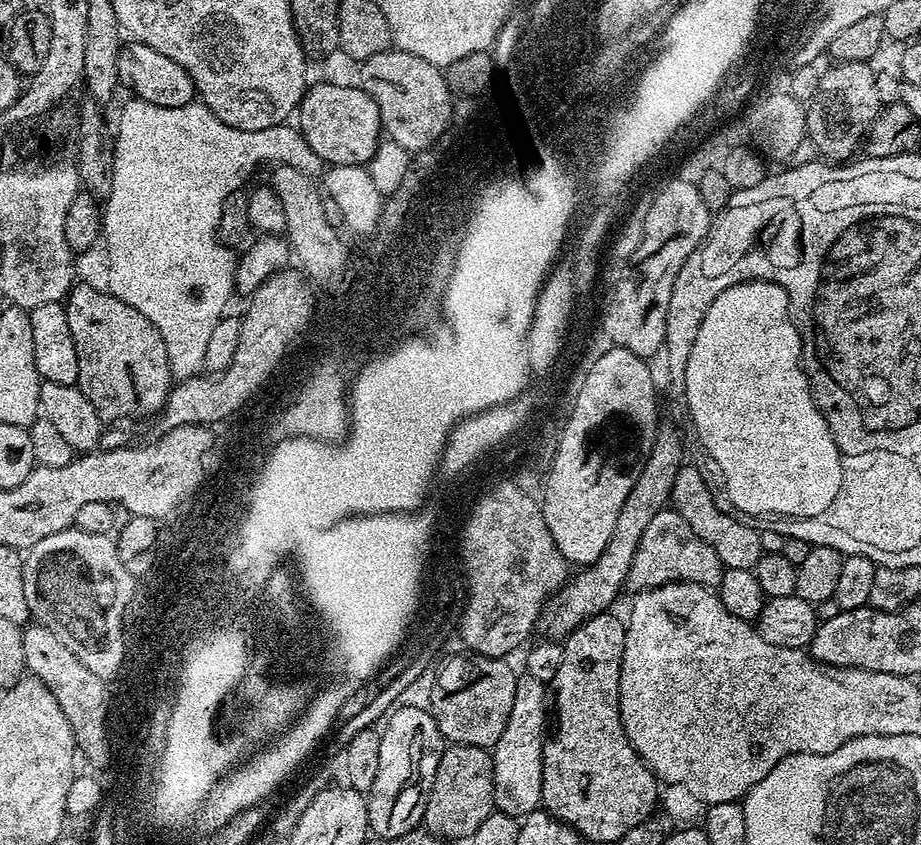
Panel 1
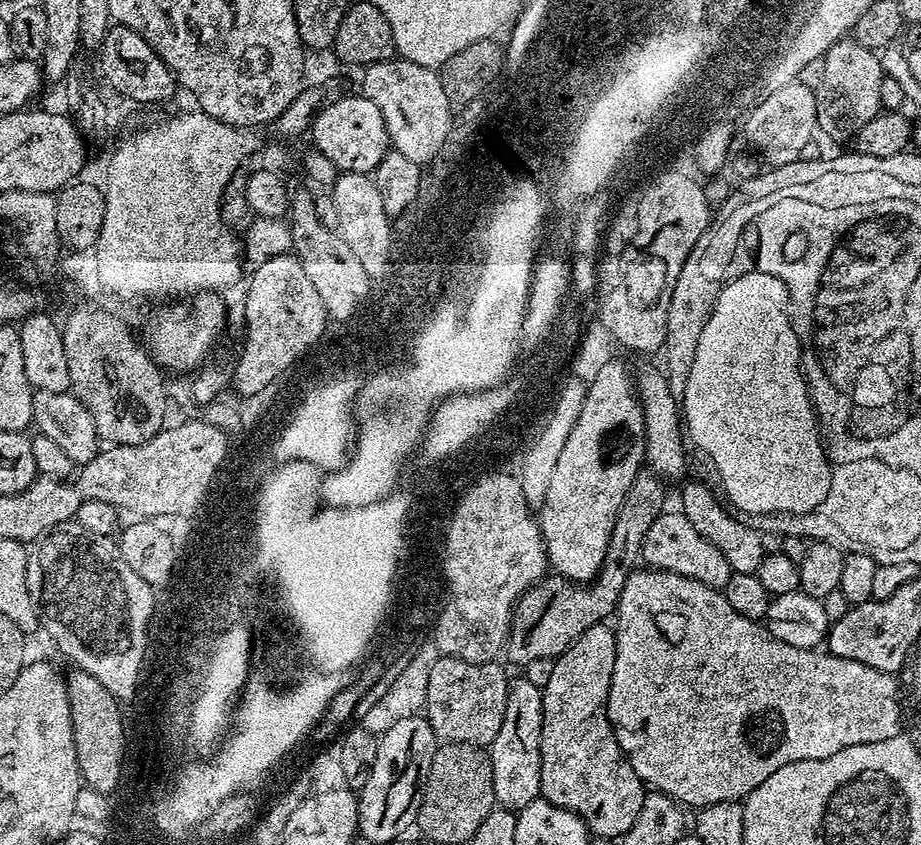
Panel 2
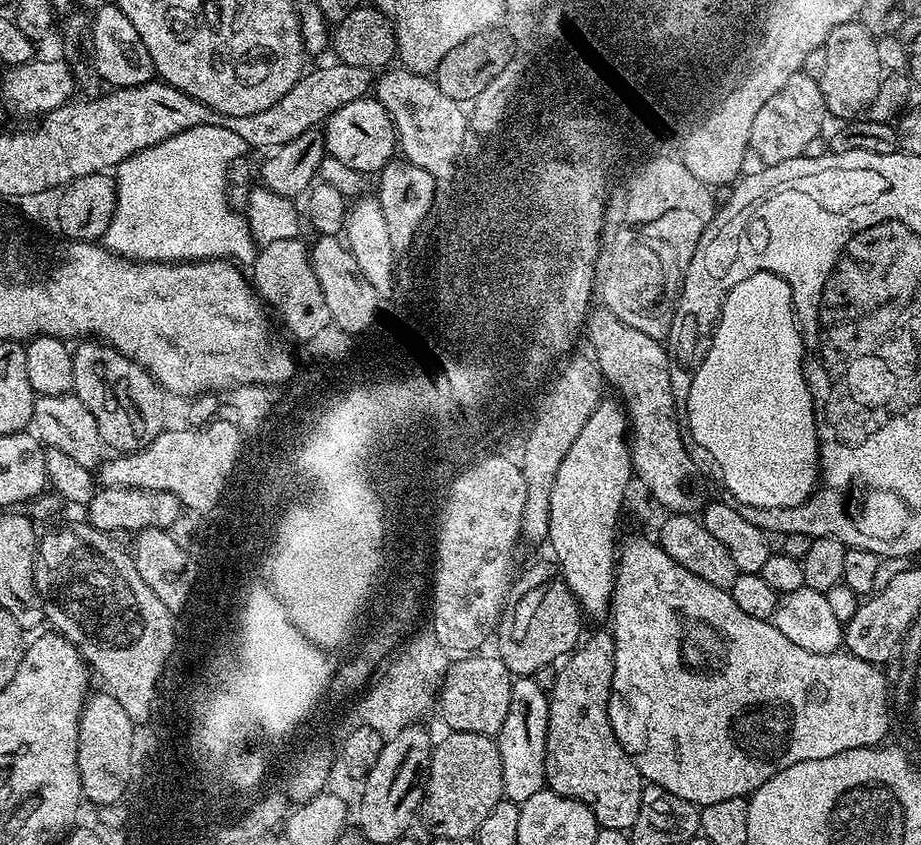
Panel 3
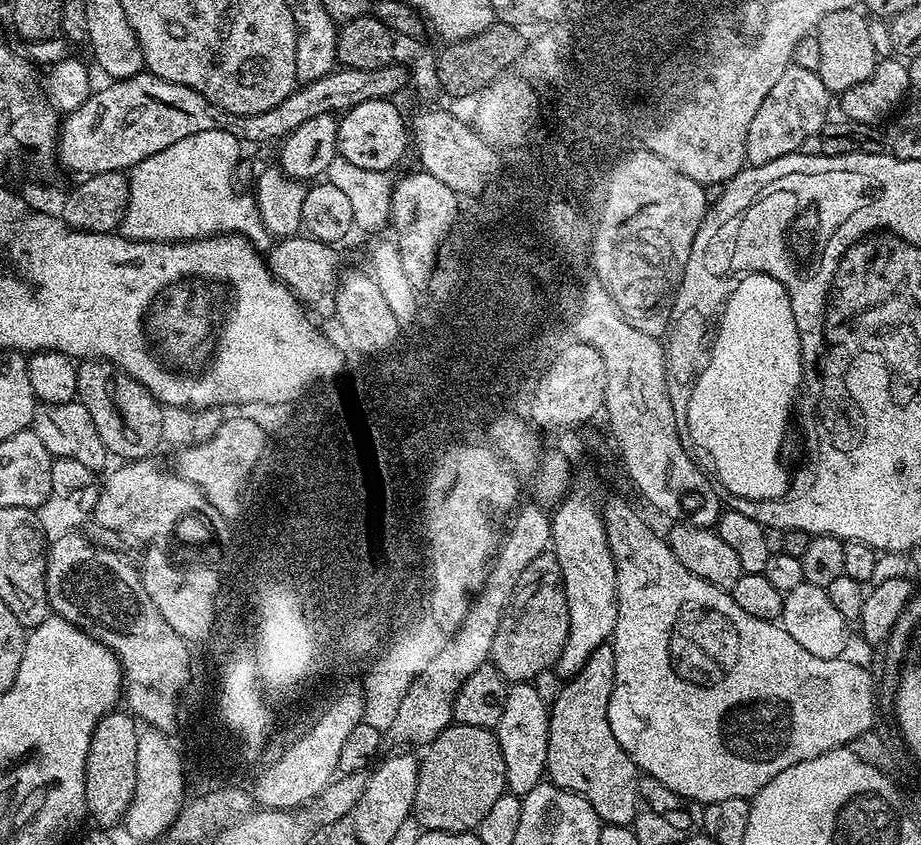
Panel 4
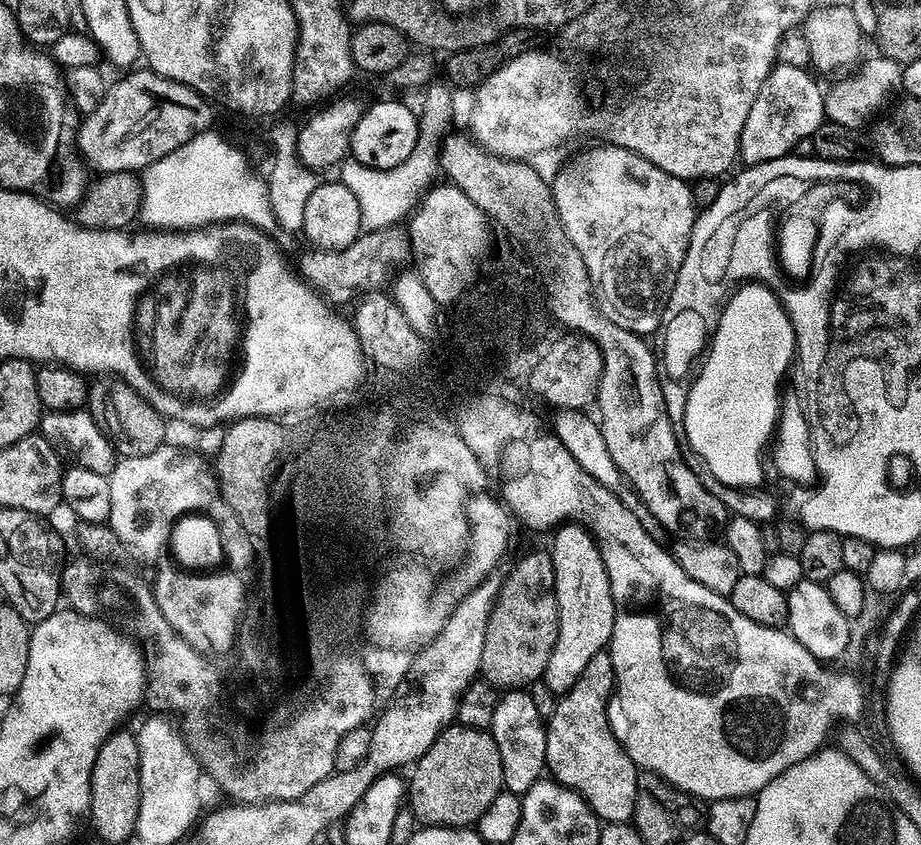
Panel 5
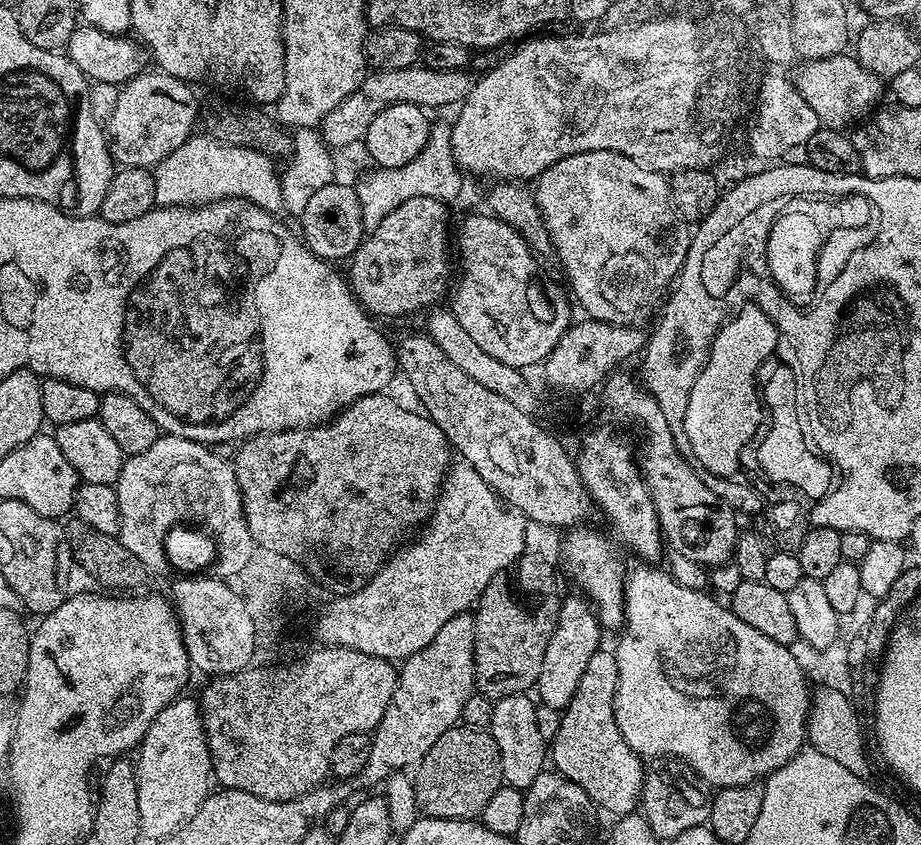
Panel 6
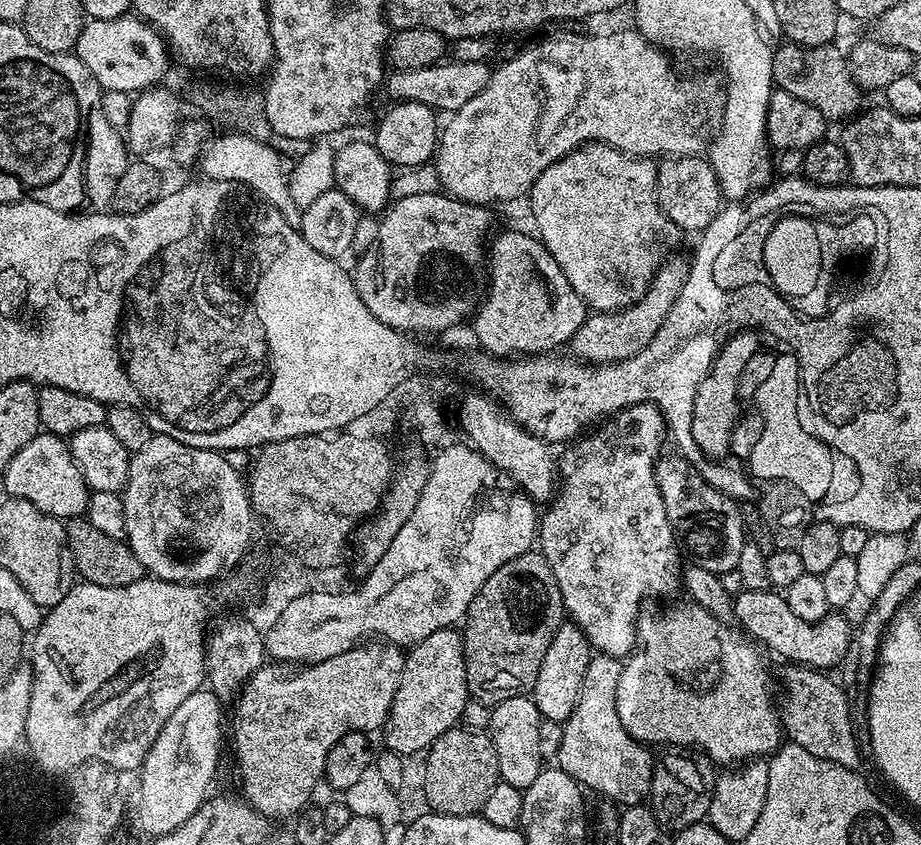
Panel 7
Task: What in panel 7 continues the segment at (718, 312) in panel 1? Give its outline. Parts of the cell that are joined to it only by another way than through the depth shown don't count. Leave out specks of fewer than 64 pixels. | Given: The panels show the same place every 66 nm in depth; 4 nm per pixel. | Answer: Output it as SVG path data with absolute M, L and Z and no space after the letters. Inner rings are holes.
M745 330L731 336L724 343L724 349L712 361L712 369L698 386L692 411L692 433L694 442L698 442L705 456L727 457L724 455L732 444L732 431L736 428L736 415L740 412L740 404L736 401L740 396L740 379L743 378L748 363L756 356L756 336L757 333L752 330Z

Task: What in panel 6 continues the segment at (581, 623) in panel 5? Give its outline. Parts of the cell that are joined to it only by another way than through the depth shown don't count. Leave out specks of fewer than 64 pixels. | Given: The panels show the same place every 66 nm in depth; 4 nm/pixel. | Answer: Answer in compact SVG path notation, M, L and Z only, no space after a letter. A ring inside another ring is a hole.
M565 595L560 601L560 613L554 626L554 634L550 634L550 642L546 646L546 658L542 658L542 674L538 674L534 689L539 703L559 710L568 705L570 698L574 698L574 690L578 690L578 682L586 671L590 658L594 658L594 654L601 651L600 635L600 619L596 617L587 599L583 595Z

